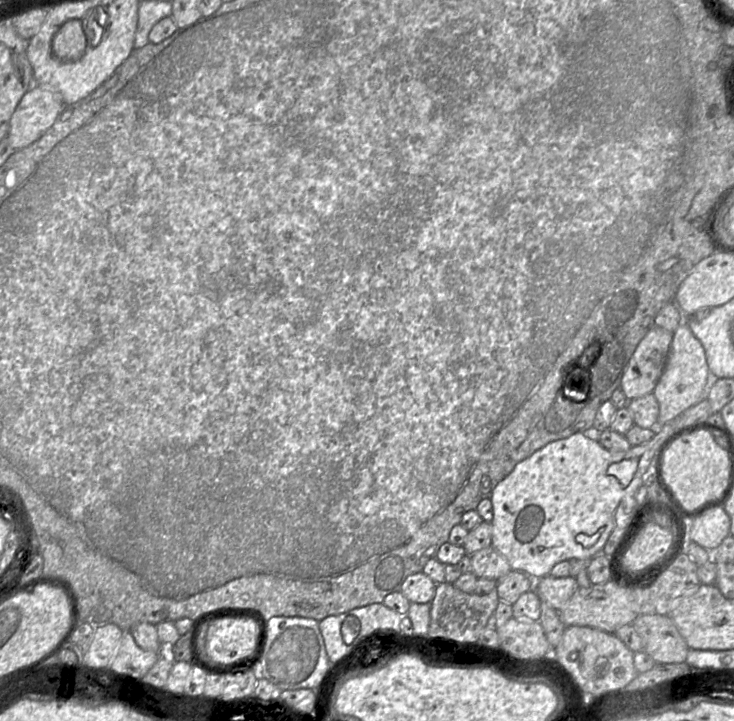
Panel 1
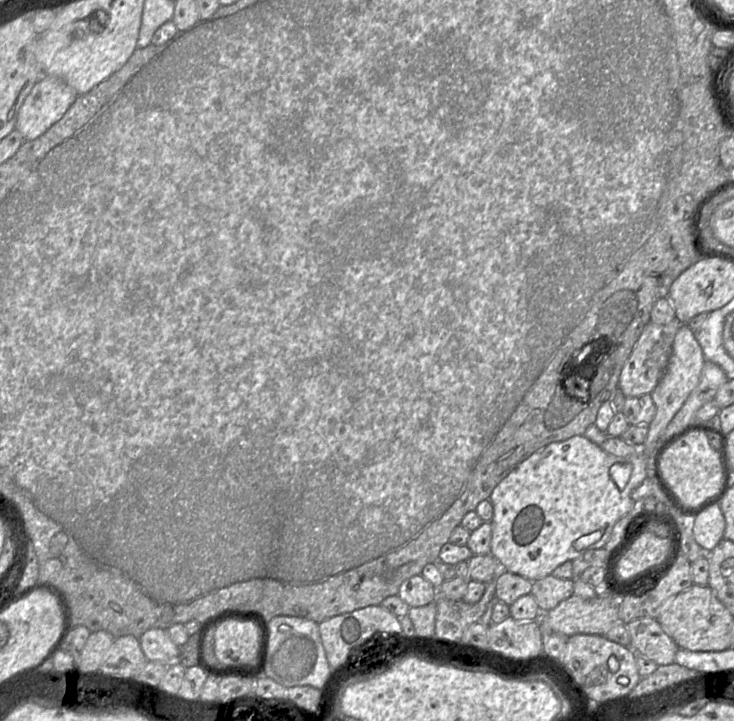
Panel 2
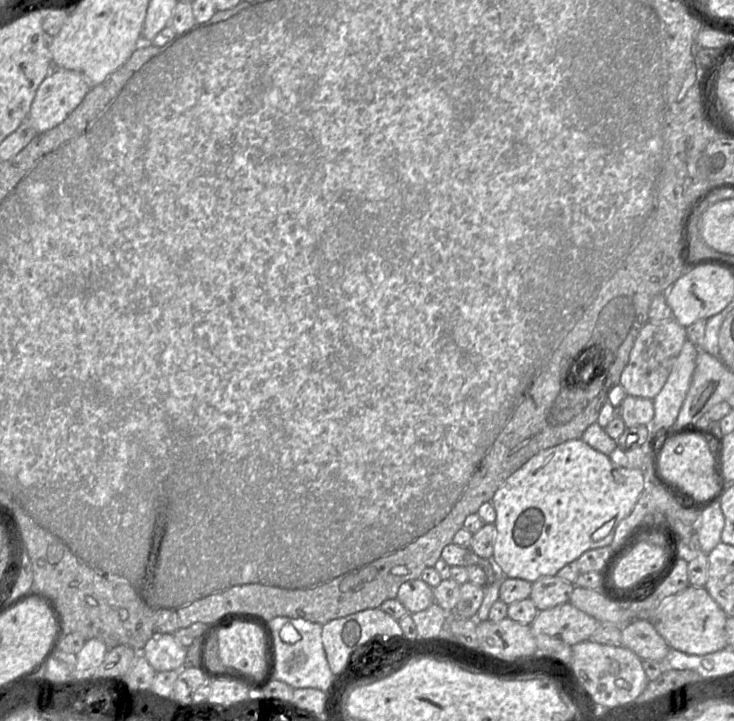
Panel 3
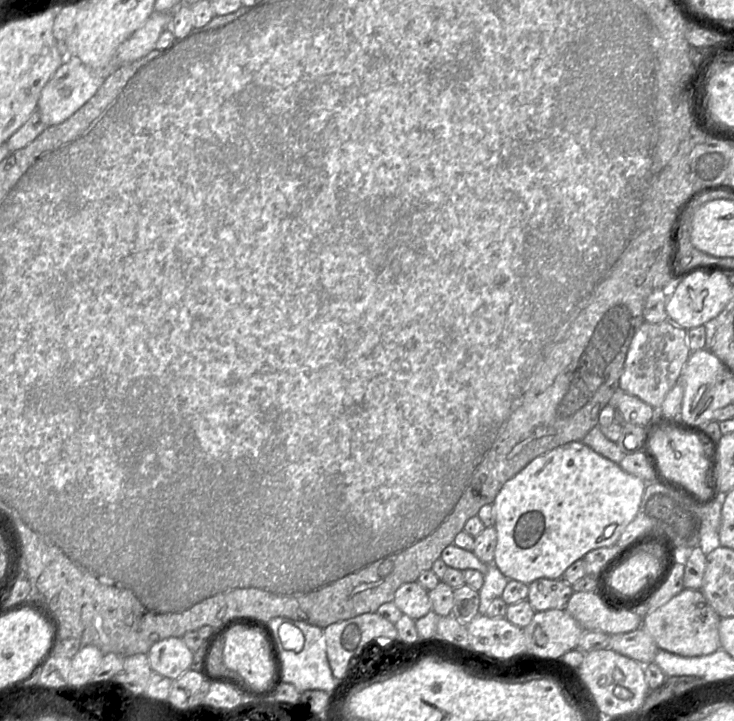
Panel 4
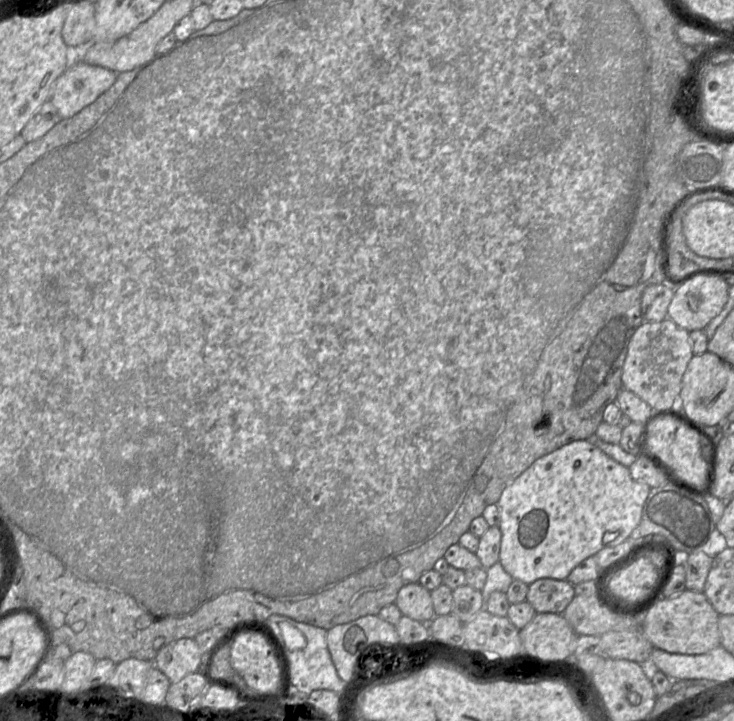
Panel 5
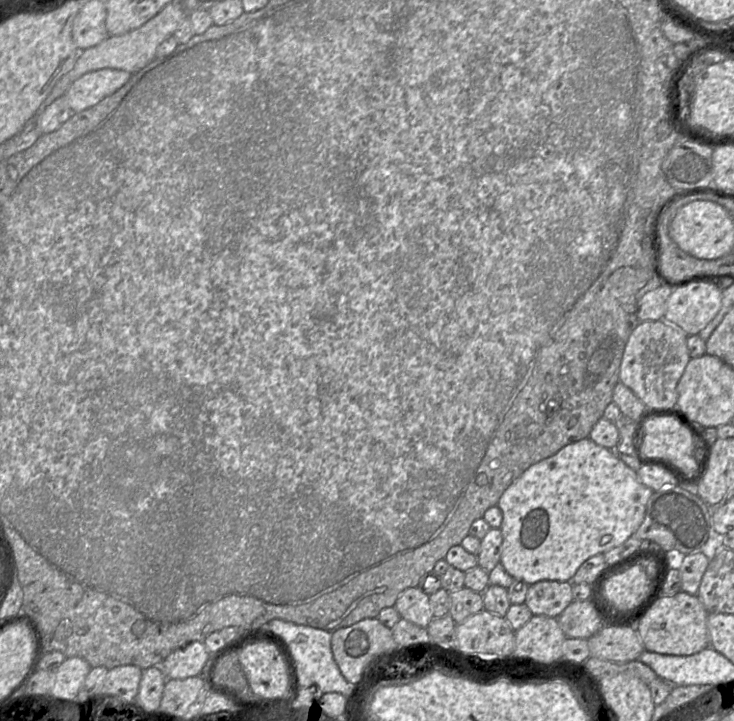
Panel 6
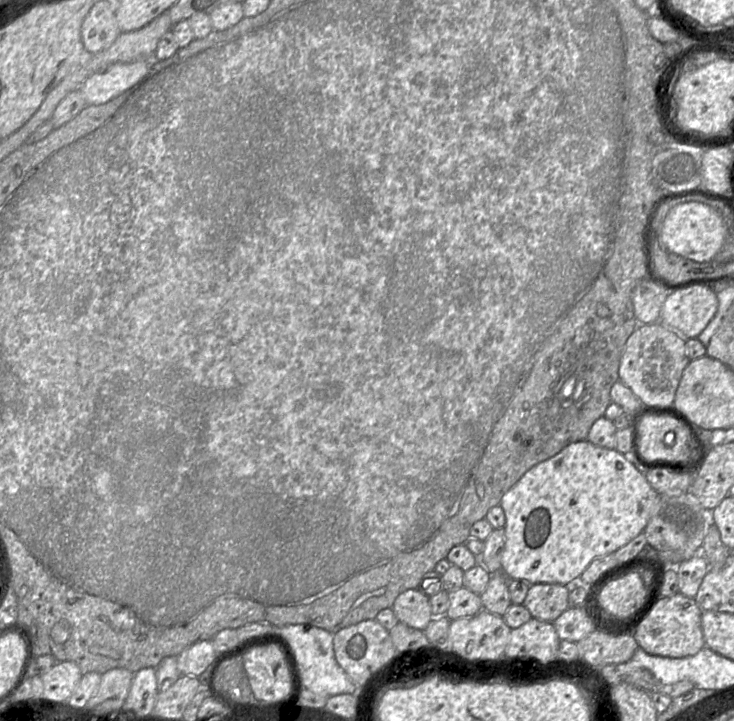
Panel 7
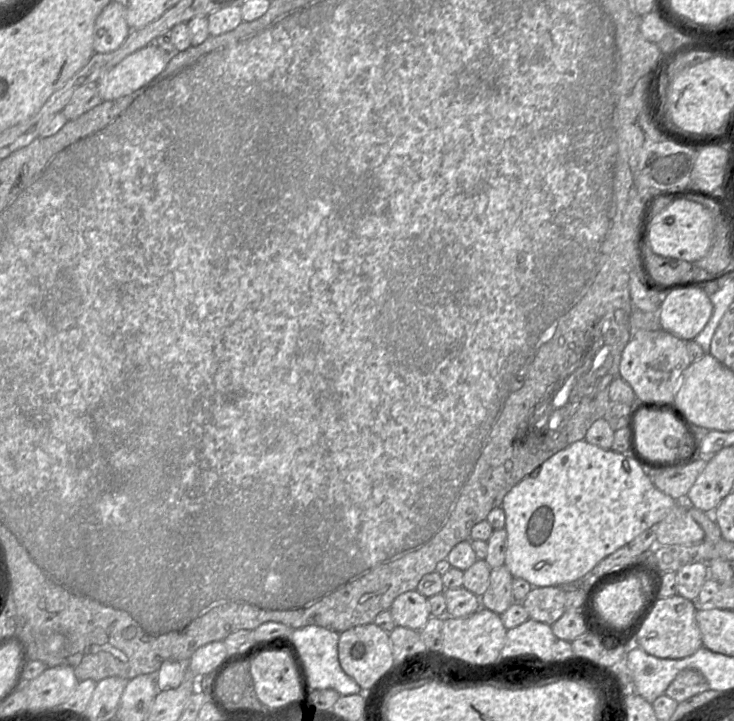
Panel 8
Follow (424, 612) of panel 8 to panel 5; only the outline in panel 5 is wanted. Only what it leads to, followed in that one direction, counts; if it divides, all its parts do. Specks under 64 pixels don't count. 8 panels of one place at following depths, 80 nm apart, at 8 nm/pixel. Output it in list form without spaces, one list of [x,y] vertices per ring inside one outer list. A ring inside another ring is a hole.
[[[419,583],[402,587],[395,604],[404,616],[421,623],[428,623],[436,617],[431,592]]]

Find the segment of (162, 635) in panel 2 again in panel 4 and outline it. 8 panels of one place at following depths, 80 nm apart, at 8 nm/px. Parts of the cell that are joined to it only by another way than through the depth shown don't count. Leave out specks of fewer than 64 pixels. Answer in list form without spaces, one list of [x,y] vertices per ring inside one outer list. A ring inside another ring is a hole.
[[[174,637],[155,643],[147,653],[149,665],[153,673],[157,673],[170,680],[178,679],[181,675],[190,670],[190,666],[193,662],[193,655],[194,653],[187,648],[182,638]]]

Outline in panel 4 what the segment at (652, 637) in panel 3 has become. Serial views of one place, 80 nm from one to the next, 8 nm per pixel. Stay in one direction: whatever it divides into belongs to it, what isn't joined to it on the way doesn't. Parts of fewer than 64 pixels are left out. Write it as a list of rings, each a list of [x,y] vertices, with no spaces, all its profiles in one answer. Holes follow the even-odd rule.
[[[642,627],[628,633],[611,635],[608,649],[644,666],[653,663],[659,650],[654,639]]]

